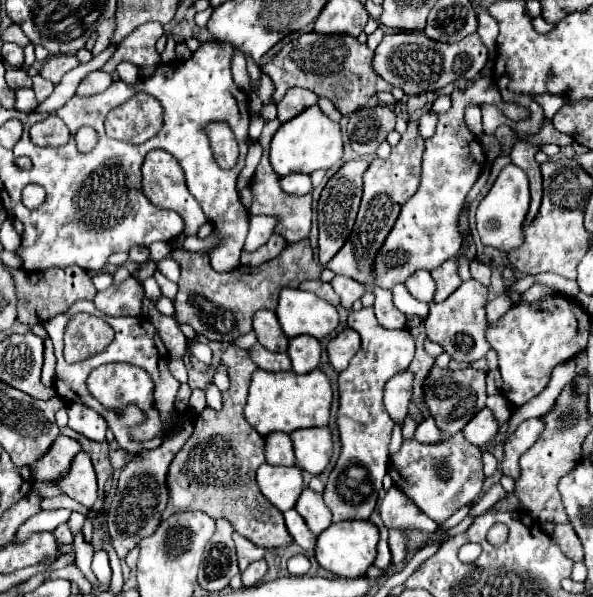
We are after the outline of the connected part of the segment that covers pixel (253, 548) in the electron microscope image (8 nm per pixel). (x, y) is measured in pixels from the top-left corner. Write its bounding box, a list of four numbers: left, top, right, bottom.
[234,534,264,572]

